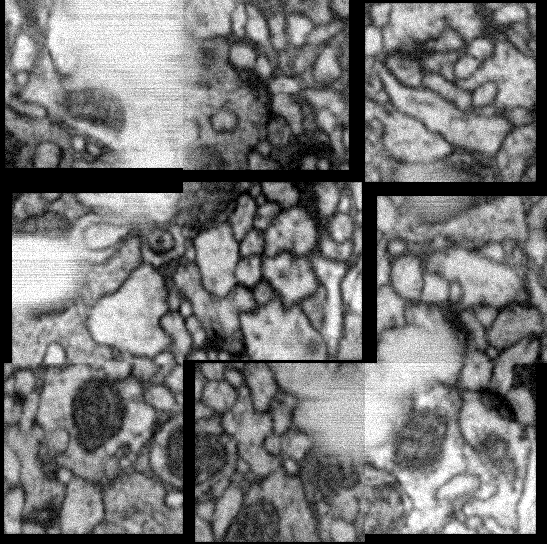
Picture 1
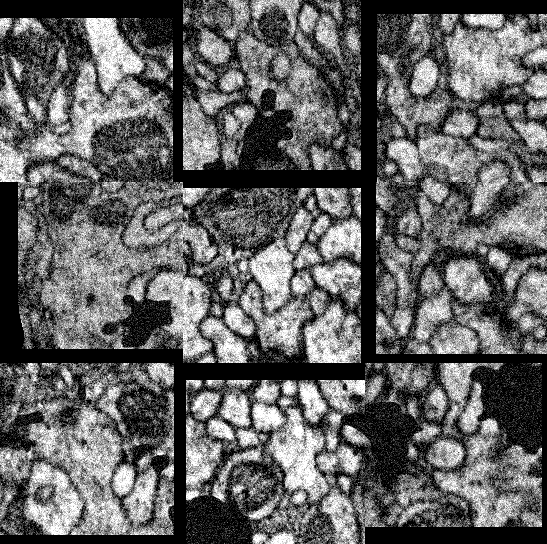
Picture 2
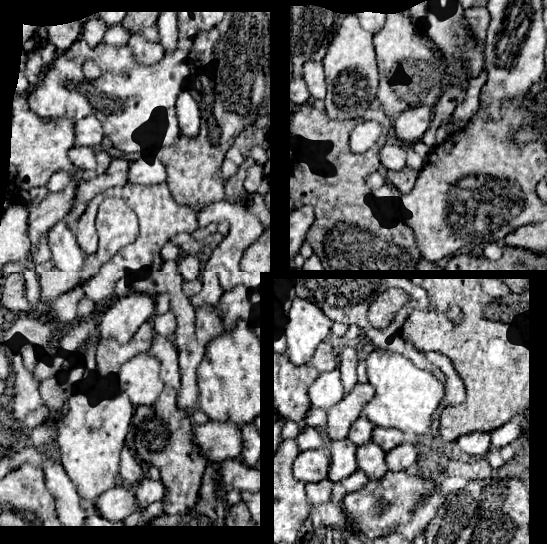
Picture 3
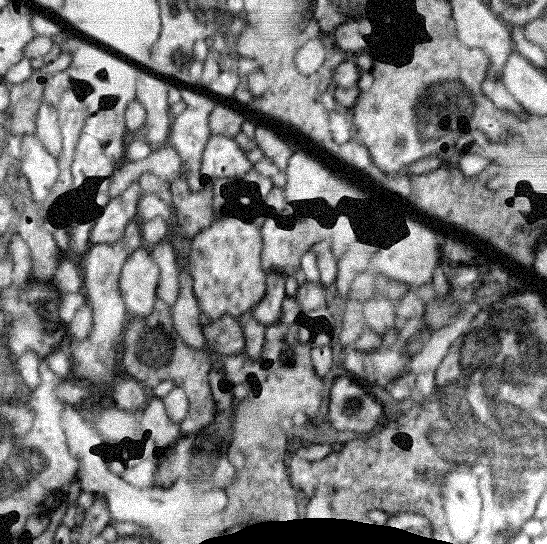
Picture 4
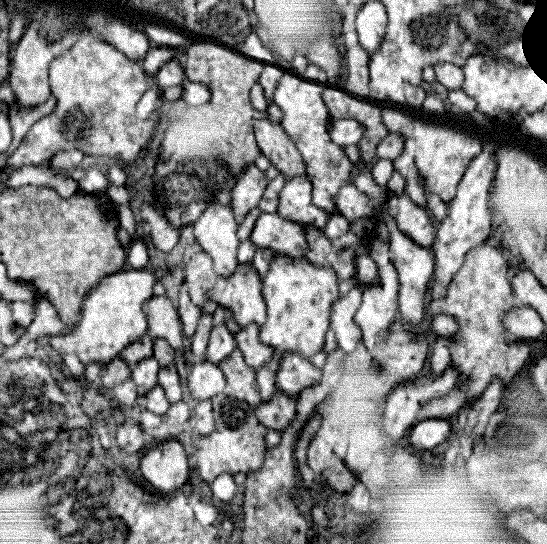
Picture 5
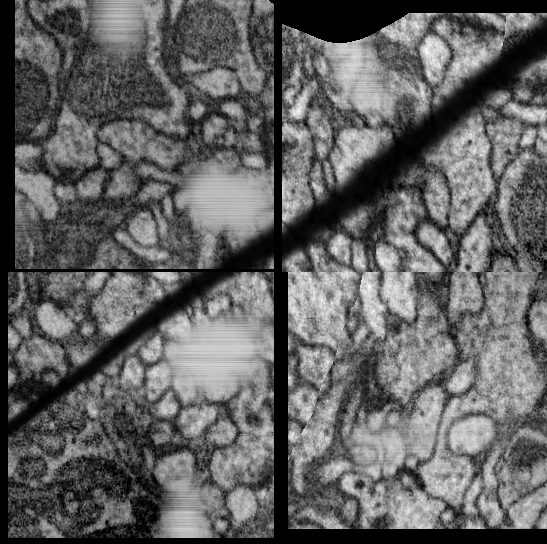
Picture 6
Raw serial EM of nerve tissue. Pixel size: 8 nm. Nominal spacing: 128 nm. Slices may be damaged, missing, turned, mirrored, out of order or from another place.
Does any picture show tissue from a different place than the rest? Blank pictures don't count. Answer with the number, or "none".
none

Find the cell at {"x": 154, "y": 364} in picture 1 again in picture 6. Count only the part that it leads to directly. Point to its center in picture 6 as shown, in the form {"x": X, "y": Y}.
{"x": 158, "y": 377}

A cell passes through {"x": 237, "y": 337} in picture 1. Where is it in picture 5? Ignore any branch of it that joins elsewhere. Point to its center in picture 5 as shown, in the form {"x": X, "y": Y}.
{"x": 242, "y": 292}

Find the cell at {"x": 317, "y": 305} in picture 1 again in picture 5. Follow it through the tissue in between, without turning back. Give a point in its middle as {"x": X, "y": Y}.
{"x": 340, "y": 254}

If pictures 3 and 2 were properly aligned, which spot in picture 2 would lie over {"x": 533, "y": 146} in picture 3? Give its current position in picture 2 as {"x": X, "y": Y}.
{"x": 83, "y": 91}

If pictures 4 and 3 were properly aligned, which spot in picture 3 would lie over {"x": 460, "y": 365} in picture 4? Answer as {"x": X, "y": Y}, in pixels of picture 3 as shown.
{"x": 446, "y": 520}

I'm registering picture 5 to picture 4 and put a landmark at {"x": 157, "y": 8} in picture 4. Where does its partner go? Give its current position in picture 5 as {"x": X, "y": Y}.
{"x": 358, "y": 35}

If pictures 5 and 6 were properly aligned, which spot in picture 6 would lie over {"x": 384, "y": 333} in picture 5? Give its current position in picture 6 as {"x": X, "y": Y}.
{"x": 414, "y": 334}

